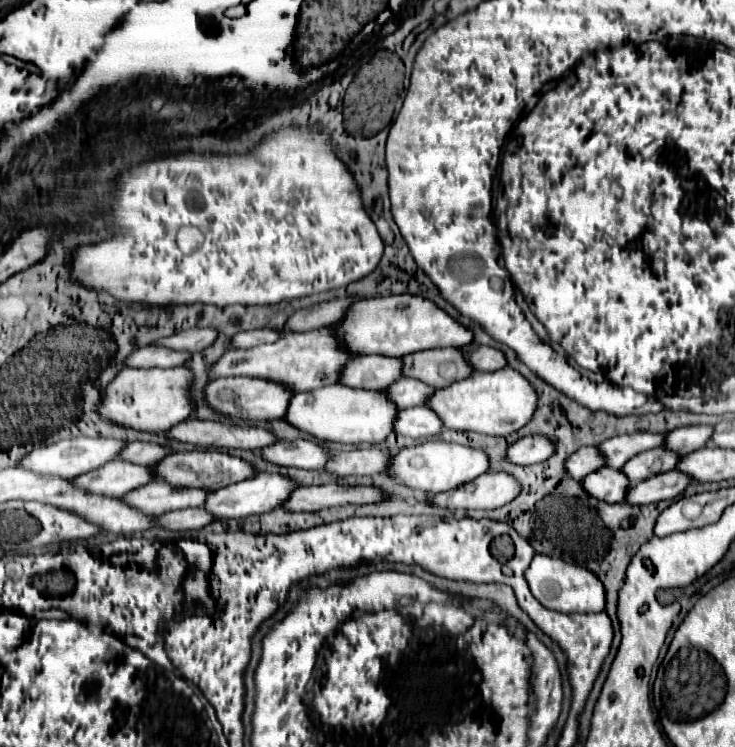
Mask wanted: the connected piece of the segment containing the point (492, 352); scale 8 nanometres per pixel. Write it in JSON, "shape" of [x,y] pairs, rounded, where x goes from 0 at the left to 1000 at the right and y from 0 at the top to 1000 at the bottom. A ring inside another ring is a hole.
{"shape":[[[638,462],[641,465],[641,483],[646,486],[646,497],[679,497],[690,491],[687,473],[660,462]]]}

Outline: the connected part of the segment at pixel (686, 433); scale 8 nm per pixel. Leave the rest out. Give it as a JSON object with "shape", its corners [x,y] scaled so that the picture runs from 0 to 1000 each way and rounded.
{"shape":[[[940,569],[927,572],[907,580],[907,601],[924,604],[924,609],[937,609],[940,604],[948,604],[962,596],[962,590],[970,582],[967,569]]]}

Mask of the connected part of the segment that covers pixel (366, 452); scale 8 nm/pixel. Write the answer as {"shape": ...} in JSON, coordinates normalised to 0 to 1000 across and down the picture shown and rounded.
{"shape":[[[483,601],[483,604],[467,604],[456,606],[450,612],[450,620],[445,625],[448,633],[456,633],[461,639],[472,636],[510,636],[518,631],[527,631],[532,614],[537,612],[529,601]]]}

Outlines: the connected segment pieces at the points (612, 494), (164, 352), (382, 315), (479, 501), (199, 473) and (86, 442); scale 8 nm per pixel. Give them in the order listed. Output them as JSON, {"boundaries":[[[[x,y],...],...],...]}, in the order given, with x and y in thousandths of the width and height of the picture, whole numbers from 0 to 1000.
{"boundaries":[[[[818,625],[815,631],[793,641],[793,652],[801,657],[801,663],[810,663],[810,668],[818,668],[826,673],[848,673],[859,652],[859,644],[845,628]]],[[[203,462],[203,465],[192,465],[184,467],[176,481],[173,489],[176,491],[244,491],[244,489],[254,489],[254,483],[263,478],[263,473],[254,470],[235,470],[227,465],[214,465],[214,462]]],[[[532,395],[532,398],[505,398],[505,400],[491,400],[486,403],[472,424],[459,432],[459,446],[478,465],[480,470],[491,470],[491,475],[499,473],[513,473],[513,475],[527,475],[527,478],[548,478],[565,470],[578,470],[578,467],[595,467],[595,465],[633,465],[644,459],[644,443],[619,430],[611,419],[605,419],[600,411],[586,406],[584,400],[576,400],[573,395]]],[[[665,631],[649,641],[622,652],[619,657],[605,657],[605,663],[592,663],[589,676],[603,681],[676,681],[695,673],[709,657],[706,644],[693,633]]],[[[265,601],[265,604],[238,606],[238,609],[227,609],[227,614],[216,620],[216,639],[224,641],[227,647],[241,652],[271,652],[279,657],[295,657],[309,649],[341,641],[347,636],[350,636],[350,628],[339,617],[312,606],[301,606],[295,601]]],[[[105,585],[105,588],[91,588],[91,590],[80,590],[64,598],[53,598],[48,604],[42,604],[29,620],[26,625],[37,625],[48,633],[69,633],[69,636],[83,636],[83,639],[107,639],[113,633],[121,633],[127,628],[140,625],[148,617],[156,617],[165,612],[165,604],[173,598],[173,590],[167,588],[143,588],[143,585]]]]}

